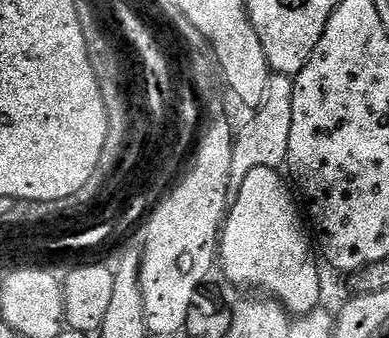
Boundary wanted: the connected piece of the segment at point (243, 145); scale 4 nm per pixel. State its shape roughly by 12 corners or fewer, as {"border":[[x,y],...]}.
{"border":[[270,73],[249,130],[237,130],[229,193],[255,168],[284,167],[293,78]]}

